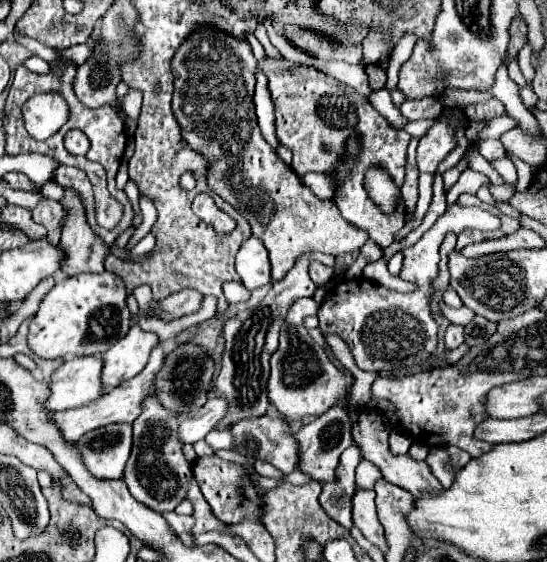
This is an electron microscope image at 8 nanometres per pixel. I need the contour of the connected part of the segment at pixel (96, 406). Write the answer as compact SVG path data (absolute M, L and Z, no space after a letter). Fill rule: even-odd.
M156 346L154 354L150 354L150 362L142 370L142 374L138 374L130 382L122 382L122 386L116 386L116 388L108 390L100 398L100 402L94 402L94 404L82 406L82 408L74 408L74 410L66 410L66 412L54 412L54 420L56 420L58 428L62 430L64 438L70 440L70 442L76 442L88 430L96 430L96 428L106 426L106 424L114 424L114 422L132 424L138 418L138 414L142 412L144 400L150 398L150 396L156 396L156 374L158 374L158 370L162 370L162 364L164 364L164 352L162 352L160 346Z

